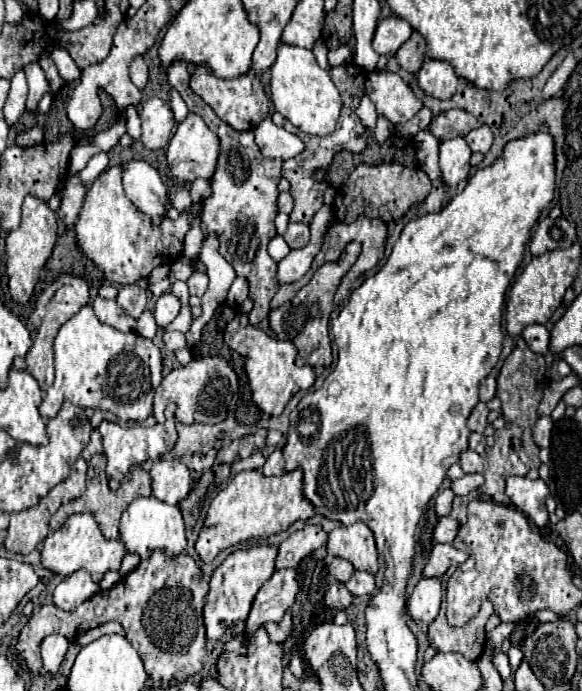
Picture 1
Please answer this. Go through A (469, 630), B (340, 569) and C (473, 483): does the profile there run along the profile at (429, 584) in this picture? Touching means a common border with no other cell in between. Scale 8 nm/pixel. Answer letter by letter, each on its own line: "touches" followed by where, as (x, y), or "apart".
A: touches (438, 611)
B: apart
C: apart

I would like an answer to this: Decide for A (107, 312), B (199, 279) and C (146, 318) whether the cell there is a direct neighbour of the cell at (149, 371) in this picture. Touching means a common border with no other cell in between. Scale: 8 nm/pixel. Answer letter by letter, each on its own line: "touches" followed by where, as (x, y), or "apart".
A: touches (107, 323)
B: apart
C: touches (142, 336)

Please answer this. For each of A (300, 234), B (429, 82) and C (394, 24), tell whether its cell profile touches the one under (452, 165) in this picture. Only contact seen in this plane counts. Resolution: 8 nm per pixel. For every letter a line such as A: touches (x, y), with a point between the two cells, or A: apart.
A: apart
B: apart
C: apart

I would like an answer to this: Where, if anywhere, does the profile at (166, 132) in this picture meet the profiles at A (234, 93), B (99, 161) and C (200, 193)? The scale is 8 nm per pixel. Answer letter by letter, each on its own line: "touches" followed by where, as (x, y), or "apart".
A: apart
B: apart
C: apart

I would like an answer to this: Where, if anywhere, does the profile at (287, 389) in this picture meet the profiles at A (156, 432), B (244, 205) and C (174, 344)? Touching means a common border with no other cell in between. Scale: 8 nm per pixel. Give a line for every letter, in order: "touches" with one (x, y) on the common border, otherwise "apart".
A: apart
B: touches (250, 321)
C: apart

